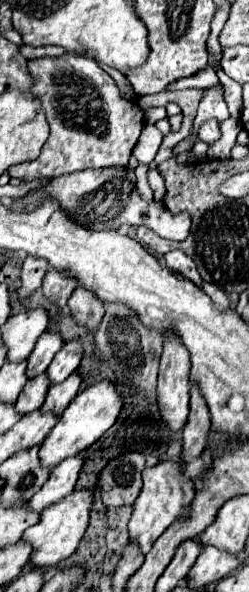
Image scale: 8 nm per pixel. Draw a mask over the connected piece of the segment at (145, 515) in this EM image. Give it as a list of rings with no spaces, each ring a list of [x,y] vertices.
[[[163,461],[151,469],[143,471],[143,489],[133,505],[133,515],[129,519],[129,537],[145,555],[155,539],[179,517],[187,517],[191,511],[191,501],[195,499],[195,485],[189,477],[181,473],[181,465],[173,461]]]

